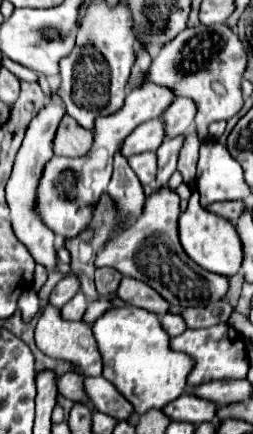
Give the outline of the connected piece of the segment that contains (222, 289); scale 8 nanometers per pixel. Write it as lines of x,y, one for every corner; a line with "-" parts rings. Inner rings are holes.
163,186
161,190
153,190
151,196
147,196
145,200
145,212
135,220
135,224
115,234
105,244
105,248
97,252
95,268
111,266
123,276
137,278
157,290
173,306
197,306
221,300
229,290
229,278
207,272
193,260
189,260
189,256
181,250
177,238
177,218
179,196
175,194
175,190
169,190
167,186

